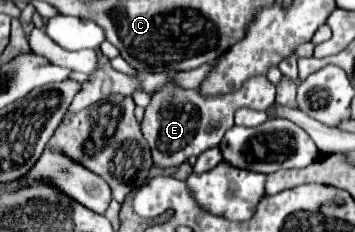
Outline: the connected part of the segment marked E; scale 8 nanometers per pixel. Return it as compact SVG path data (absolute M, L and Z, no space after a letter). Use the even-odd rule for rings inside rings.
M253 76L239 90L219 96L203 96L199 88L187 90L169 82L169 86L161 86L161 90L153 92L149 106L145 108L141 132L151 146L153 164L161 168L171 168L187 162L191 156L199 156L201 152L217 146L223 134L233 126L233 114L237 108L247 106L263 112L273 102L275 86L269 84L265 76Z

